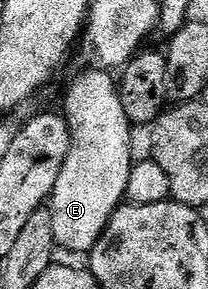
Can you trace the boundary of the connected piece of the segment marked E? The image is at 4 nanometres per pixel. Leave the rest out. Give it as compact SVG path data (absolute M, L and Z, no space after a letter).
M91 68L83 73L69 88L65 98L64 117L70 124L71 148L61 173L57 176L54 192L49 199L53 216L53 234L56 245L63 251L90 253L112 218L113 212L126 197L129 172L135 156L131 152L133 127L121 105L118 85L114 75L101 68Z

